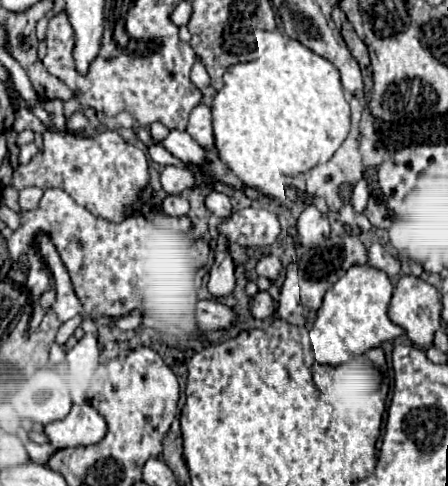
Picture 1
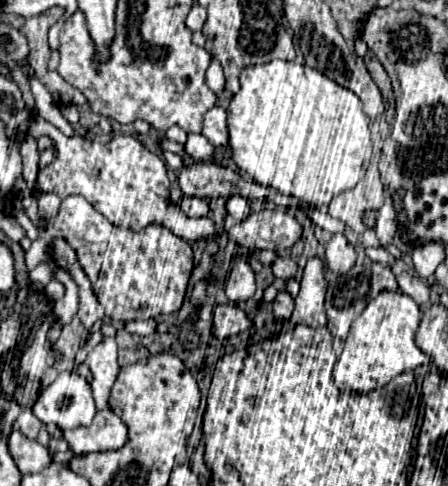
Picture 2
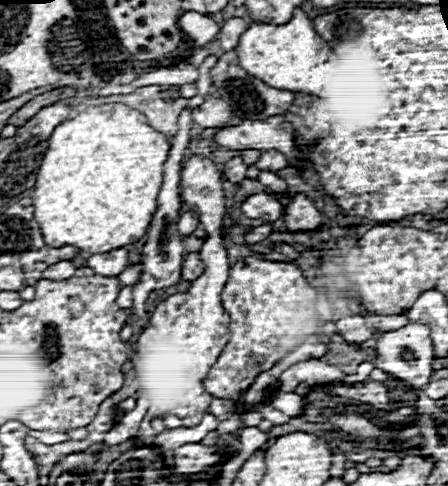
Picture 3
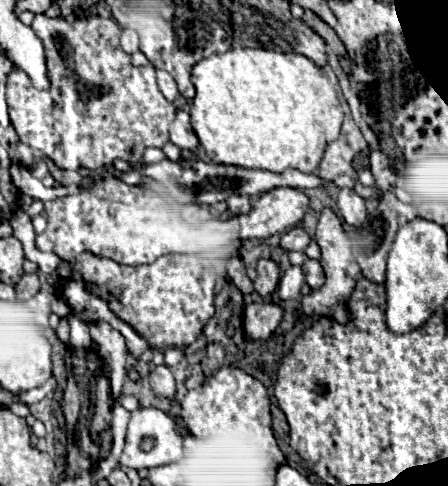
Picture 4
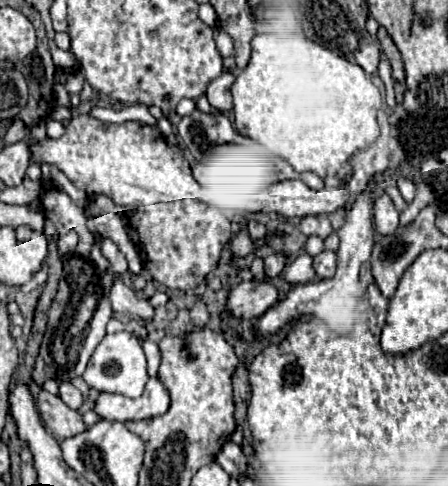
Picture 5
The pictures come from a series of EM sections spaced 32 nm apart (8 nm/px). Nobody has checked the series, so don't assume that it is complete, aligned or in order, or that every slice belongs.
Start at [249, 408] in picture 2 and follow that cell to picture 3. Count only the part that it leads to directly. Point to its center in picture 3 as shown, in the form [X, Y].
[418, 126]

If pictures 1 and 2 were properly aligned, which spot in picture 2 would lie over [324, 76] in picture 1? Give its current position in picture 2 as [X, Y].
[347, 105]

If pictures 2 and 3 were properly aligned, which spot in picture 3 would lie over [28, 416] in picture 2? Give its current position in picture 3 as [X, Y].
[430, 390]

